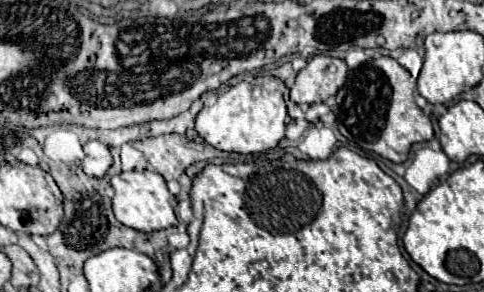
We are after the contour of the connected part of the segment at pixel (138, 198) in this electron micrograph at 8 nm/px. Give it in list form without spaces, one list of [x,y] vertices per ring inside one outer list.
[[[150,171],[120,173],[110,179],[110,185],[114,189],[114,197],[112,197],[114,215],[126,227],[150,233],[150,231],[160,231],[178,223],[176,197],[166,189],[166,181],[158,173],[150,173]]]

